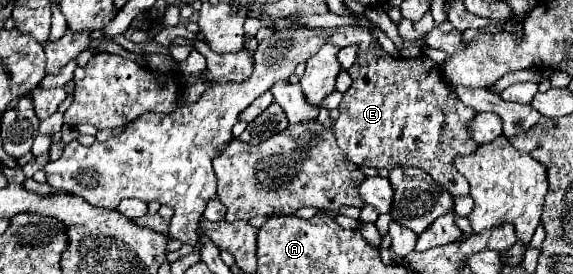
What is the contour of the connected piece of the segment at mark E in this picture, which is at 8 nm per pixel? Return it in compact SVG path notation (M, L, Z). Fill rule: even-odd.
M335 27L335 37L331 37L331 43L339 47L345 47L349 43L359 45L359 57L355 65L347 71L353 79L353 85L343 95L343 101L339 105L339 117L333 125L337 145L345 151L347 159L359 167L369 165L389 171L395 167L419 167L425 173L429 173L453 197L469 195L469 185L465 177L461 177L453 167L453 157L457 153L473 153L479 147L473 141L471 131L467 129L471 117L475 117L477 111L459 101L457 93L443 77L441 65L423 55L413 59L389 55L377 43L373 31L365 27Z

